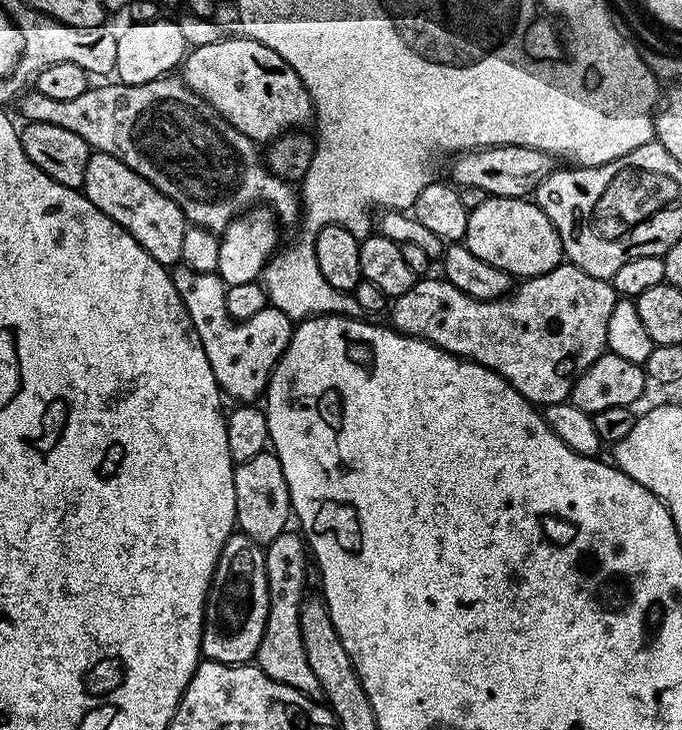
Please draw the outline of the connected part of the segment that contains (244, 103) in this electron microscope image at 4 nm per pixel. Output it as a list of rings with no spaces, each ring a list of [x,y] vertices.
[[[212,40],[191,49],[184,58],[184,85],[198,94],[215,112],[222,114],[246,138],[257,142],[272,142],[289,130],[299,129],[313,119],[312,99],[302,86],[302,78],[274,50],[262,42],[240,40]]]

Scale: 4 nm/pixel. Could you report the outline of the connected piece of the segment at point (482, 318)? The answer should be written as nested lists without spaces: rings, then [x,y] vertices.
[[[561,262],[546,274],[521,279],[511,294],[494,300],[479,300],[462,294],[458,286],[443,278],[424,279],[428,278],[417,279],[406,294],[391,301],[391,327],[494,370],[507,384],[514,386],[518,394],[537,406],[567,401],[577,375],[585,372],[607,349],[606,326],[610,323],[610,310],[614,310],[618,293],[609,281],[594,278],[573,264]]]

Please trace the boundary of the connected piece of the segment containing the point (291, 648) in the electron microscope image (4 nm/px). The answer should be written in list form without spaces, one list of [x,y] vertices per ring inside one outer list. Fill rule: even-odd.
[[[285,530],[264,548],[264,565],[268,579],[268,617],[254,663],[270,678],[316,698],[321,695],[321,690],[318,686],[318,677],[314,674],[314,670],[310,670],[310,662],[306,662],[300,625],[300,608],[306,599],[303,588],[308,584],[308,564],[310,568],[310,553],[299,531]]]

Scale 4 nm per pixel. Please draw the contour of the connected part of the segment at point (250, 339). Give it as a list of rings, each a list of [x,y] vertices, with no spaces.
[[[180,266],[172,272],[172,281],[190,314],[190,322],[194,322],[194,330],[198,330],[202,350],[210,358],[210,370],[214,370],[221,393],[233,396],[236,402],[259,401],[259,396],[261,399],[267,393],[276,363],[290,342],[294,321],[271,306],[254,314],[254,318],[232,319],[226,310],[228,289],[216,272],[196,272]]]

